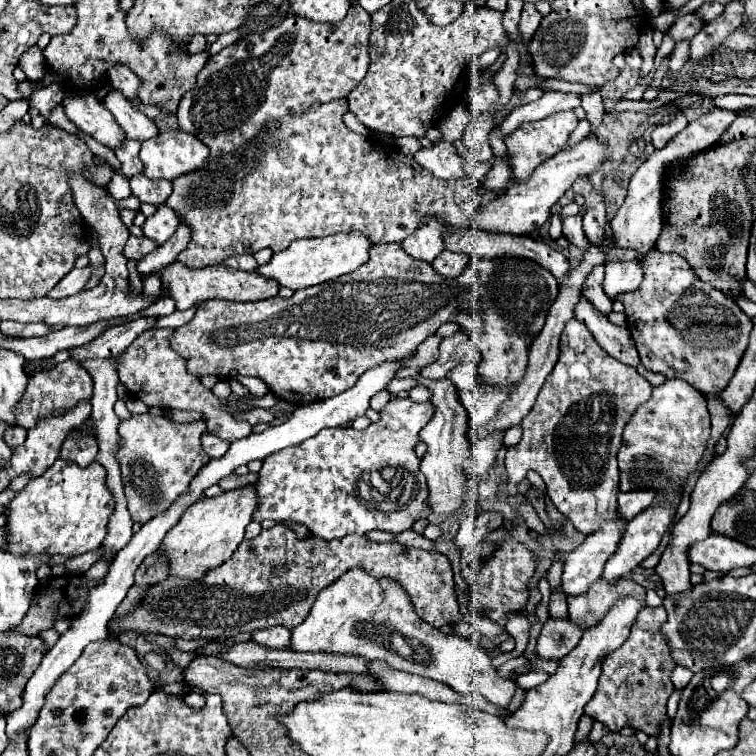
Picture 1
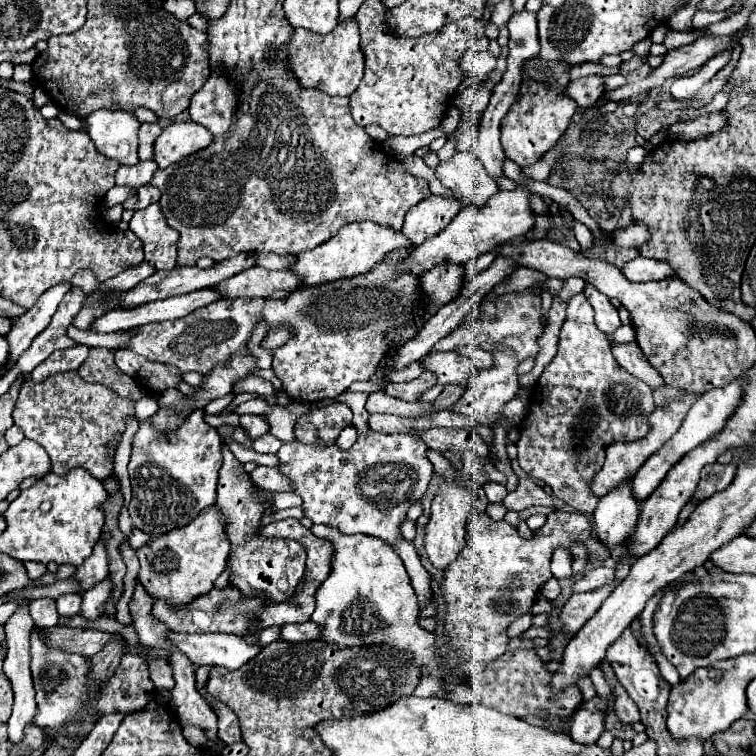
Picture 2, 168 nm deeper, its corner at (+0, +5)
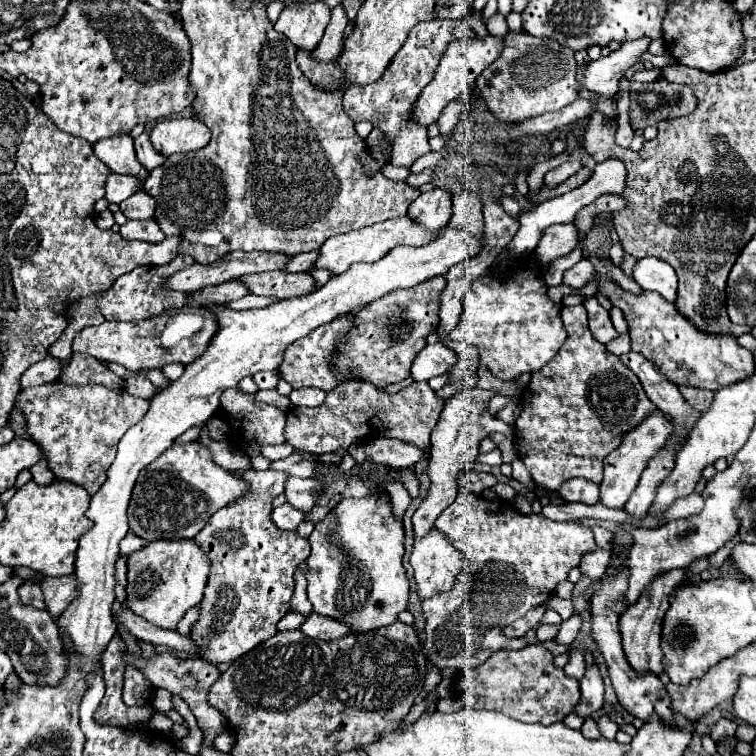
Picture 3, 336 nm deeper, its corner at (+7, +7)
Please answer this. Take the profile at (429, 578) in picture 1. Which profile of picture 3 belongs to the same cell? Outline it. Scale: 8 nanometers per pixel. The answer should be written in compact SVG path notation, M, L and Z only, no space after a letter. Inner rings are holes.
M300 563L300 567L296 569L296 591L294 591L292 607L290 607L290 611L300 615L308 615L312 611L312 603L306 597L306 573L308 573L308 565Z

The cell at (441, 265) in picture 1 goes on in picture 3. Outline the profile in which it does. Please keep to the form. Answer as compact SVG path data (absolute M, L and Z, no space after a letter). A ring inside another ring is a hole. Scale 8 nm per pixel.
M432 277L420 285L408 289L396 289L388 297L372 301L354 315L354 327L346 337L346 343L338 349L334 365L340 373L346 373L348 367L362 381L370 381L376 387L388 383L398 383L410 377L410 368L416 355L425 347L428 333L438 325L440 295L446 287L446 279Z

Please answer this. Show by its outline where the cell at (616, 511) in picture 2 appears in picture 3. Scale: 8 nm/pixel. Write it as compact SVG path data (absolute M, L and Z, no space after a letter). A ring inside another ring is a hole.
M662 411L654 413L648 421L642 421L636 429L628 431L624 435L624 441L618 449L614 449L606 459L604 459L604 479L600 483L600 503L610 507L610 509L622 509L626 501L630 499L632 491L638 485L638 479L642 471L646 469L650 457L664 447L664 441L668 439L668 433L672 433L672 423L664 419Z

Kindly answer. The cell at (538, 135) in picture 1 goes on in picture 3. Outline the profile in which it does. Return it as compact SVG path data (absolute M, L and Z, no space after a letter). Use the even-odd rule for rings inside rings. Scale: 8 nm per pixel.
M508 31L508 35L504 37L504 49L502 49L500 57L488 69L484 69L484 73L478 77L476 85L488 105L488 111L496 119L506 121L506 123L524 123L526 119L538 117L546 111L560 111L562 107L566 107L568 103L572 103L578 97L576 69L578 67L574 61L574 53L570 49L564 49L548 39L532 37L526 31L524 33Z

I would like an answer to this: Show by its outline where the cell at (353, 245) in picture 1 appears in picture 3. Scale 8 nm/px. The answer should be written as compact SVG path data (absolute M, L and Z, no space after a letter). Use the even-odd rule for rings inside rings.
M410 217L388 219L388 221L382 221L382 223L374 223L374 225L368 225L368 227L362 227L358 231L348 231L348 233L330 237L320 247L320 251L318 251L320 255L314 261L312 271L328 269L332 275L340 275L352 263L372 263L372 261L378 261L380 257L384 257L384 253L388 253L388 249L394 249L396 245L426 245L432 239L436 239L436 233L428 233L418 223L414 223Z

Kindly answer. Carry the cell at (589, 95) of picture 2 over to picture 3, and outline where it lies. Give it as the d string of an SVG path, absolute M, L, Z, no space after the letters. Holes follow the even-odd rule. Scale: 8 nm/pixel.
M642 37L636 41L626 41L622 47L608 57L600 57L598 61L590 61L586 65L584 77L582 77L582 87L600 93L604 97L610 97L618 91L620 79L626 75L626 71L638 63L638 57L648 49L650 39Z

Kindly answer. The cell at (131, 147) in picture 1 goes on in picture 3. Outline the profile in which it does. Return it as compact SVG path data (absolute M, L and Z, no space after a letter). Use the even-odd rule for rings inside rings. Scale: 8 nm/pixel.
M110 173L106 181L106 199L110 203L122 203L140 187L140 179L134 175L118 175Z

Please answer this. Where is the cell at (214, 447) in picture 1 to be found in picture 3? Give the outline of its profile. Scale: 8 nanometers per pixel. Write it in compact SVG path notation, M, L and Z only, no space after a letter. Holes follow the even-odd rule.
M232 471L232 475L240 477L248 485L248 493L234 503L218 509L204 525L204 529L194 537L200 541L200 547L208 553L212 561L212 569L208 575L208 585L204 589L200 619L192 625L192 637L204 645L204 657L212 663L222 661L234 661L236 657L252 651L256 645L266 641L276 633L276 623L288 613L290 609L290 597L294 591L294 571L300 561L308 559L310 555L310 543L308 539L300 537L296 531L282 531L272 525L270 511L272 511L272 499L280 493L284 493L284 481L286 473L276 471Z

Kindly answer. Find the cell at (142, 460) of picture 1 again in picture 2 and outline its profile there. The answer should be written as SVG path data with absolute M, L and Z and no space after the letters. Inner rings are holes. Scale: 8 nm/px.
M203 411L191 413L187 421L175 433L171 433L171 439L157 435L149 421L141 421L133 439L133 455L129 465L133 487L129 515L133 527L159 537L175 527L191 523L191 519L215 505L217 473L223 461L221 445L223 441L217 429L203 421Z

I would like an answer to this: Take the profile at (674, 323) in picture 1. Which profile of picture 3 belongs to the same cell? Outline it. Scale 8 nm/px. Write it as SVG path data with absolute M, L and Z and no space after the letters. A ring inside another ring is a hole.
M594 273L592 281L596 281L598 285L598 293L608 297L614 307L624 311L630 327L628 333L632 339L632 351L642 353L648 361L652 361L660 369L660 373L666 375L666 379L674 385L690 385L716 391L724 385L742 381L744 377L748 377L748 373L752 373L754 357L738 343L738 337L714 335L696 329L696 325L686 319L674 303L666 301L656 291L642 291L640 295L634 295L630 291L624 291L618 283L602 273Z

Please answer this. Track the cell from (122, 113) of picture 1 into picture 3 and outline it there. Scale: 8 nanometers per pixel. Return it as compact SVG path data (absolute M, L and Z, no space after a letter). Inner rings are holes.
M148 133L138 135L138 137L134 139L134 147L136 147L136 157L138 157L138 161L140 161L148 171L154 169L156 165L162 165L162 163L164 163L164 157L160 157L160 153L154 151Z

